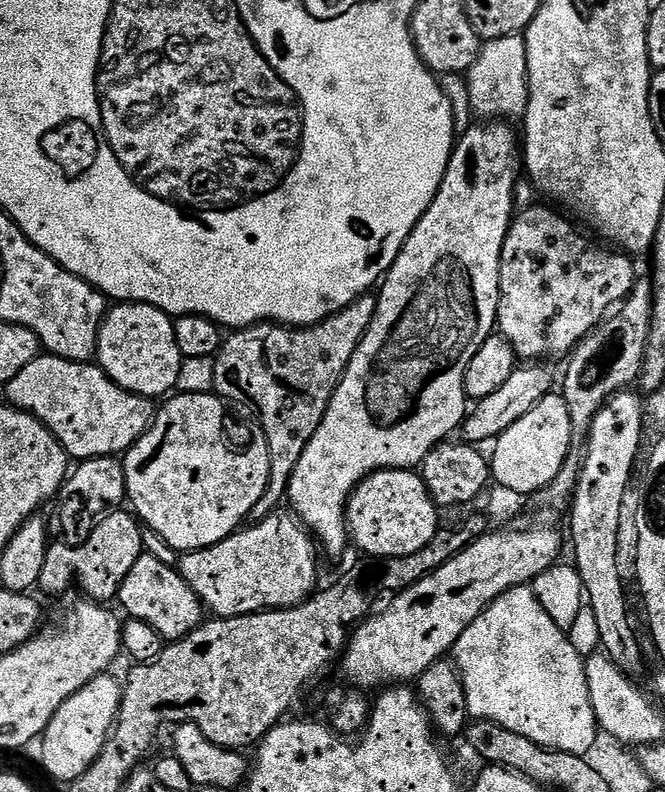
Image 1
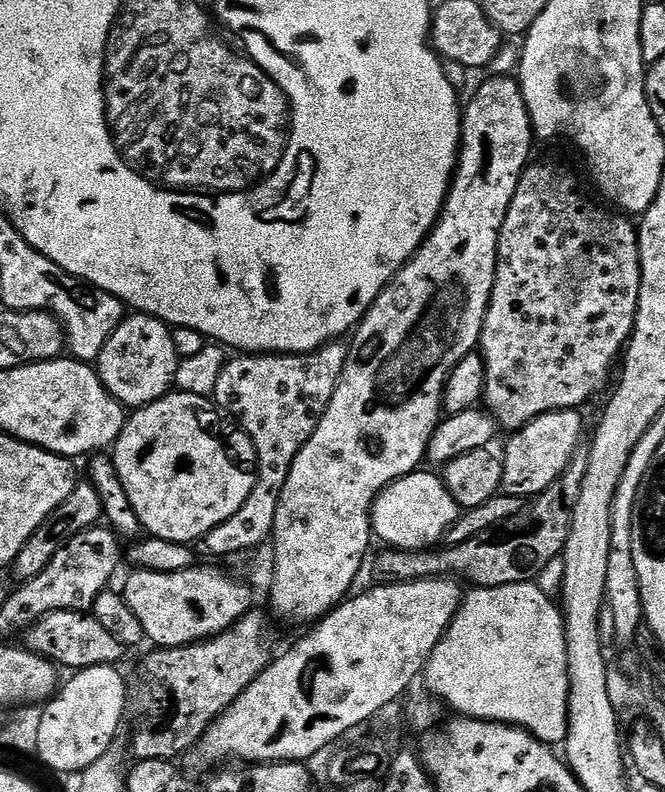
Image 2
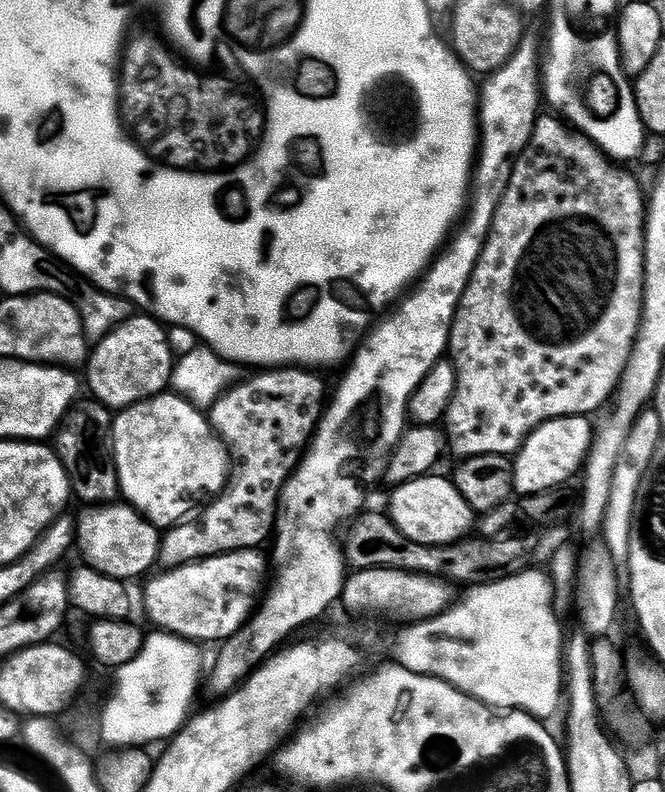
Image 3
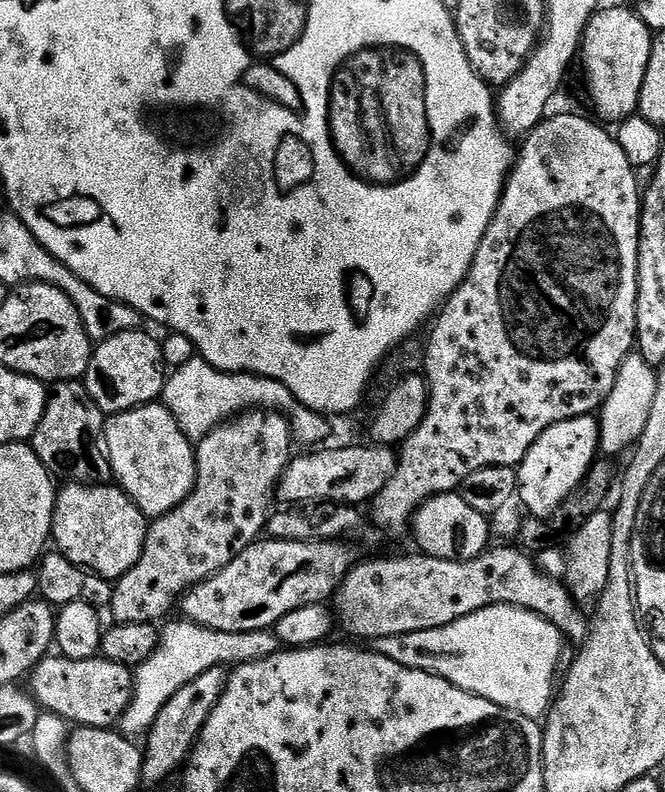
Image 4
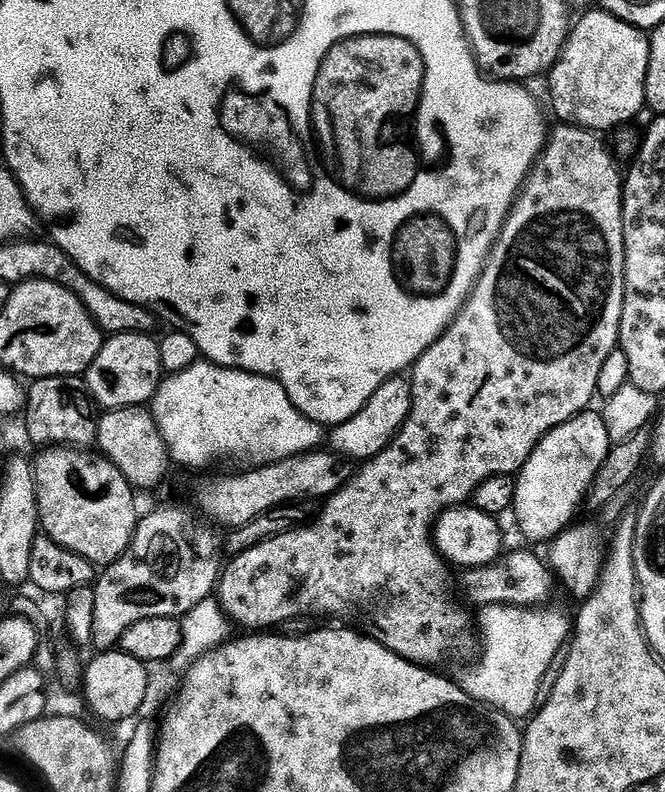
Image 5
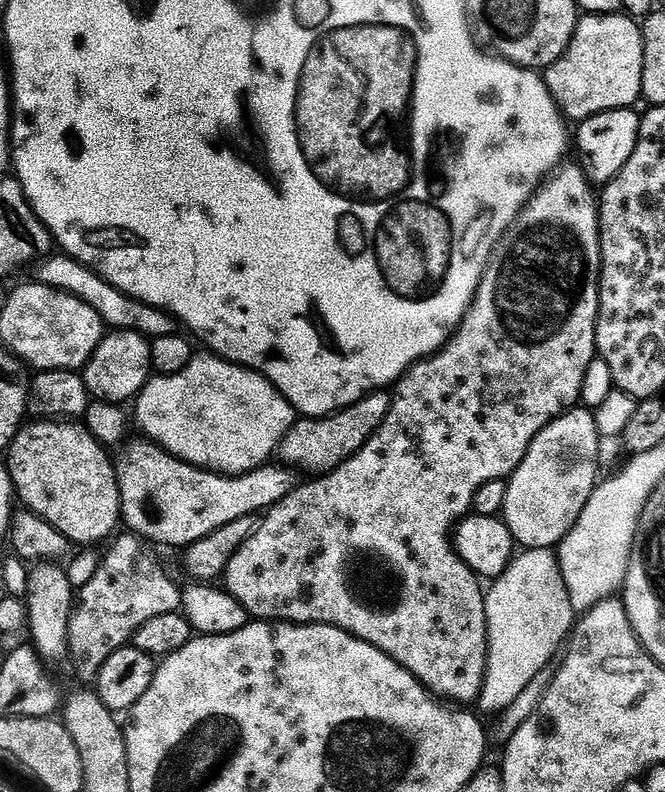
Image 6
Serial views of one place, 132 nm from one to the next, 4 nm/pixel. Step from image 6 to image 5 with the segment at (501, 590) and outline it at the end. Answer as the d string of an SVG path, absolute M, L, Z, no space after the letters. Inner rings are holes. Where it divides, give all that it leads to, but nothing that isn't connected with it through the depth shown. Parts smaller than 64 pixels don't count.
M492 604L480 612L478 632L482 637L484 653L480 656L480 668L474 669L462 680L464 693L472 697L477 705L489 704L505 712L508 718L528 718L537 711L536 695L542 691L544 677L550 669L554 654L561 652L570 636L570 620L562 613L546 607Z

